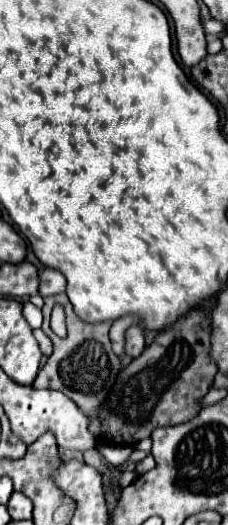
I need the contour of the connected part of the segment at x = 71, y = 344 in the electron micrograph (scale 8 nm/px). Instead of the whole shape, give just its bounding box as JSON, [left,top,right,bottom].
[33,293,121,417]

